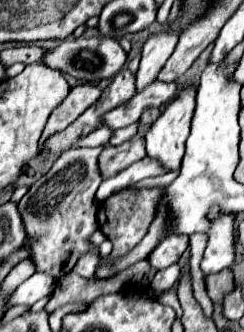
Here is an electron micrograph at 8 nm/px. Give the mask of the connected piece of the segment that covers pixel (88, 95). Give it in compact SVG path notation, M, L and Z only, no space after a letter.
M79 84L79 86L71 88L71 92L63 100L63 104L57 106L55 112L51 114L51 118L49 118L47 126L45 126L41 144L53 132L67 128L79 114L83 114L91 104L95 104L99 100L99 96L101 96L101 90L99 90L99 86L93 86L93 84Z

